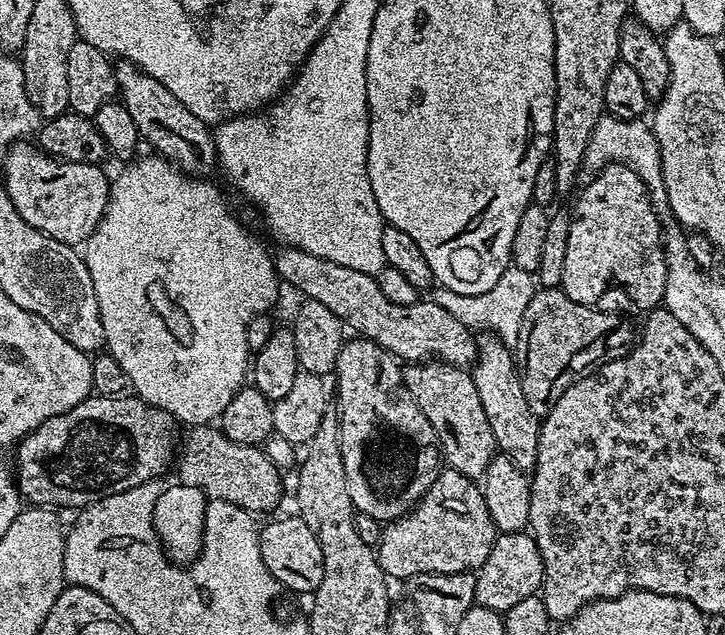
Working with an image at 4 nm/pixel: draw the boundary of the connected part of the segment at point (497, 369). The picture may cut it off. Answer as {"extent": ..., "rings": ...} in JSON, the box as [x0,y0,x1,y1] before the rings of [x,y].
{"extent":[470,334,541,473],"rings":[[[484,334],[476,341],[476,359],[471,365],[470,371],[474,390],[478,390],[478,398],[482,402],[482,410],[486,410],[486,422],[490,422],[490,430],[496,439],[496,447],[503,455],[514,462],[526,473],[531,473],[536,466],[538,458],[538,434],[540,433],[541,417],[535,416],[526,406],[526,394],[522,394],[522,382],[520,381],[520,372],[518,371],[518,360],[512,357],[512,348],[499,336],[495,334]]]}

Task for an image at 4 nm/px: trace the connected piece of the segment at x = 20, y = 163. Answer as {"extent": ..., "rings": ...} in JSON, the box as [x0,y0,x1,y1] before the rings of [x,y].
{"extent":[2,142,110,245],"rings":[[[17,142],[7,149],[2,182],[14,210],[34,230],[63,244],[83,245],[94,234],[98,222],[108,209],[110,176],[99,164],[71,164],[56,160],[32,142]]]}

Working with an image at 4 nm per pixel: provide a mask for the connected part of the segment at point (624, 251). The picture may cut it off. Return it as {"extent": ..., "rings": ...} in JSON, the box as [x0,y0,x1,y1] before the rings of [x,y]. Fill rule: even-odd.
{"extent":[560,164,657,305],"rings":[[[607,164],[599,169],[596,176],[584,189],[579,189],[580,197],[576,200],[576,209],[570,212],[570,238],[566,238],[566,271],[562,274],[560,287],[574,302],[595,305],[596,300],[604,300],[604,260],[646,260],[650,256],[640,254],[638,242],[642,242],[642,234],[646,234],[648,224],[654,224],[657,216],[656,208],[652,205],[652,198],[642,178],[630,166],[625,164]]]}

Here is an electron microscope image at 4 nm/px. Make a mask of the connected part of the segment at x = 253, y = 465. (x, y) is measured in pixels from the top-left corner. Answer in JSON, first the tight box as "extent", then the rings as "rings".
{"extent":[174,426,284,514],"rings":[[[192,426],[187,432],[188,437],[185,440],[183,437],[174,464],[174,472],[176,468],[180,475],[177,476],[179,483],[198,486],[209,500],[234,502],[234,506],[253,514],[268,512],[279,502],[284,492],[284,484],[280,481],[282,472],[270,462],[270,458],[266,458],[263,447],[230,442],[230,438],[226,438],[216,426]]]}

